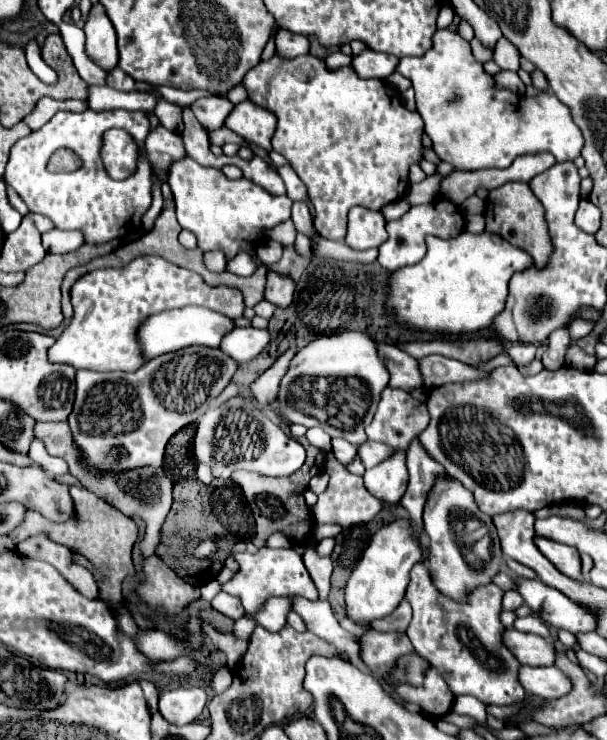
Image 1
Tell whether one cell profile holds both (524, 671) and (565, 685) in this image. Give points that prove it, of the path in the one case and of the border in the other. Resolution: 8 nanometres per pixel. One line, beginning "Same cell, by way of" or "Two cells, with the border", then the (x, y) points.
Same cell, by way of (544, 684)

